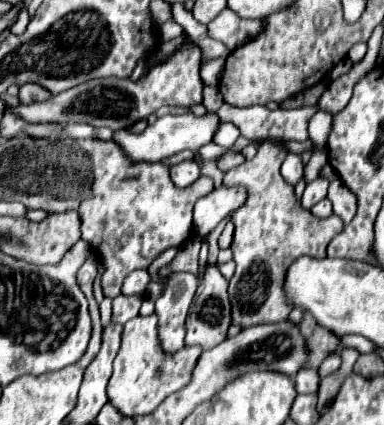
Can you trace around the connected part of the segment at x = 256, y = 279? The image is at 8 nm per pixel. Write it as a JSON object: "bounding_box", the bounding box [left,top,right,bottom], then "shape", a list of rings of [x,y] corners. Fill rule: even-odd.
{"bounding_box":[224,139,344,327],"shape":[[[268,139],[258,145],[258,153],[252,161],[244,161],[224,173],[224,185],[244,185],[248,191],[246,203],[232,215],[236,231],[230,247],[236,271],[230,279],[228,293],[232,301],[232,323],[240,327],[286,321],[292,311],[282,291],[286,267],[300,255],[324,257],[330,239],[344,229],[344,223],[336,215],[318,219],[296,201],[294,187],[280,175],[280,165],[286,155],[288,149],[284,145],[276,143],[276,139]]]}

